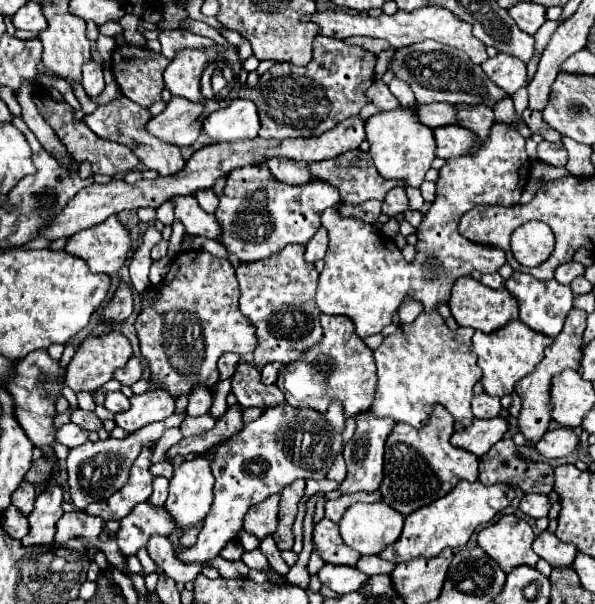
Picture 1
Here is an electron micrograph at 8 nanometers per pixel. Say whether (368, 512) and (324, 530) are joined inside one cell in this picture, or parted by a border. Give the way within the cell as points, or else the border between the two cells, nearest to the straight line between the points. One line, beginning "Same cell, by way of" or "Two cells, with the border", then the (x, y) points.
Two cells, with the border (338, 524), (342, 540), (345, 541), (345, 543), (349, 545), (349, 547), (355, 549), (355, 551), (357, 551), (357, 553), (360, 553), (362, 556)

